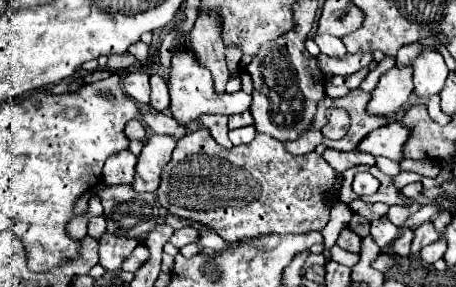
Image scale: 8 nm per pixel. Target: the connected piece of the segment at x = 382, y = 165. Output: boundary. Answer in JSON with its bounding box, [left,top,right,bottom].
[375,157,399,177]

